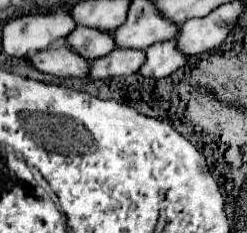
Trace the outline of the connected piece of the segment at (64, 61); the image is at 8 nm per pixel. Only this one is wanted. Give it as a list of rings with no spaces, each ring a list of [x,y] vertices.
[[[65,46],[57,50],[41,50],[33,54],[31,66],[43,74],[57,76],[57,78],[71,78],[71,76],[87,76],[87,60],[79,58],[79,54],[71,54],[71,50],[65,50]]]

